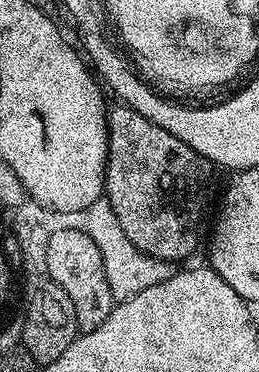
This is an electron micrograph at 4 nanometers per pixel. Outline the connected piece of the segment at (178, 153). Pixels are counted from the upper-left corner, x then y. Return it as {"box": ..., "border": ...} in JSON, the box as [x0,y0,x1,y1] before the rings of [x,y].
{"box":[104,103,212,263],"border":[[[121,103],[115,104],[107,112],[106,115],[106,188],[104,190],[105,200],[109,201],[117,228],[124,231],[124,235],[128,235],[128,239],[140,251],[144,251],[148,256],[155,257],[161,261],[172,261],[181,263],[185,257],[190,257],[194,253],[194,248],[198,245],[198,228],[202,225],[202,212],[206,209],[206,184],[210,181],[210,172],[212,166],[206,158],[200,156],[196,151],[192,151],[192,147],[188,147],[188,143],[180,143],[180,139],[176,139],[176,135],[172,135],[169,131],[164,131],[164,127],[156,127],[156,123],[152,123],[148,119],[144,119],[144,115],[140,115],[134,109]]]}

